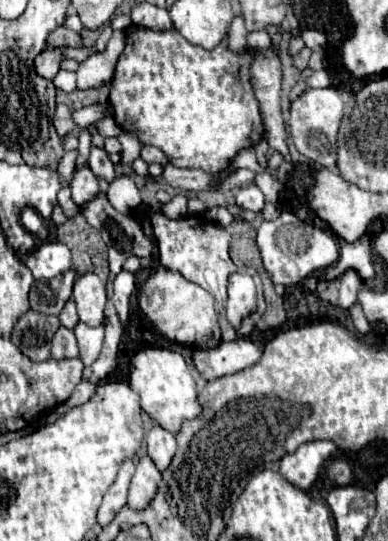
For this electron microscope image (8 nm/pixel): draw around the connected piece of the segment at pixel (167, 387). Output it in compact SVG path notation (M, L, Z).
M141 349L129 357L129 387L139 393L141 409L163 429L177 433L181 423L201 413L195 381L181 353L171 349Z

